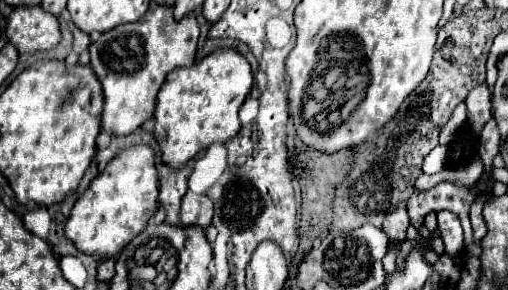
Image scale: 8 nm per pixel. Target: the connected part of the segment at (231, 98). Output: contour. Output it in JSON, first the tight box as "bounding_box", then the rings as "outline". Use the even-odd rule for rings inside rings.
{"bounding_box":[154,49,254,167],"outline":[[[216,49],[202,61],[194,63],[192,67],[182,67],[182,69],[176,69],[174,73],[170,73],[170,77],[166,77],[166,81],[158,93],[156,111],[154,111],[154,119],[156,119],[154,133],[156,133],[156,137],[158,137],[156,141],[162,149],[162,159],[170,167],[180,167],[186,161],[190,161],[192,157],[196,157],[202,149],[208,149],[212,143],[226,143],[228,139],[232,139],[240,131],[238,111],[244,105],[244,101],[252,89],[252,81],[254,79],[252,79],[250,63],[238,49]]]}

